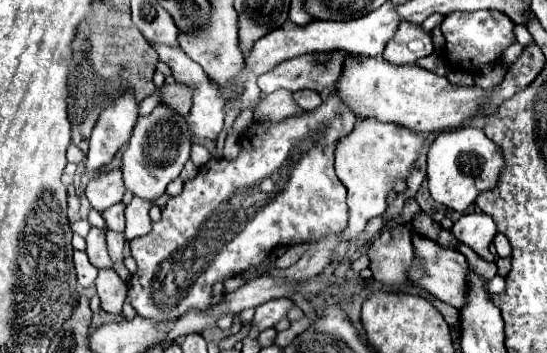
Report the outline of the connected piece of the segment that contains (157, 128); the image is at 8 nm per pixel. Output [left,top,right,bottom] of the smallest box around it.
[122,105,192,203]

